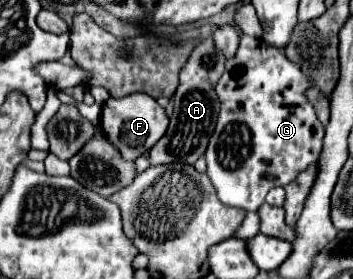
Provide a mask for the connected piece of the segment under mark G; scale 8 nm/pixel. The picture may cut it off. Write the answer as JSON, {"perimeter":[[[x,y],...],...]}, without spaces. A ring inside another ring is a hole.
{"perimeter":[[[241,36],[239,50],[235,58],[227,60],[225,74],[217,84],[221,112],[217,118],[215,134],[211,136],[209,148],[205,152],[207,176],[211,178],[223,204],[241,208],[245,212],[255,212],[265,202],[265,194],[271,188],[291,184],[299,176],[299,172],[317,162],[325,132],[323,124],[317,120],[313,104],[305,96],[305,90],[309,90],[311,86],[311,78],[297,64],[289,62],[279,50],[263,46],[259,38]]]}

